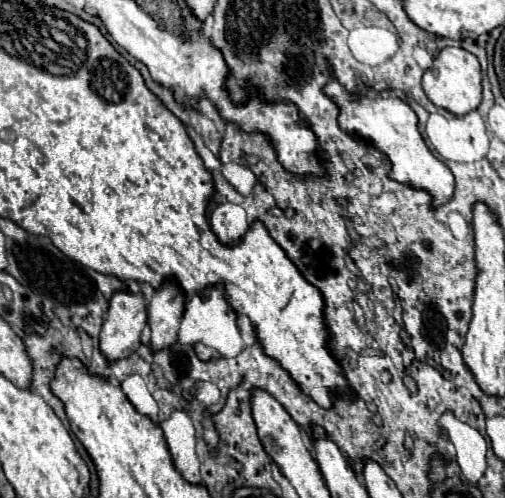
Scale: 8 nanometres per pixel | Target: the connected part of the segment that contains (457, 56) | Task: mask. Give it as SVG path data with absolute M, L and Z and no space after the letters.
M444 48L436 58L434 66L424 72L422 78L424 92L432 104L448 110L450 114L464 116L472 110L478 110L482 102L482 74L478 58L464 48Z

